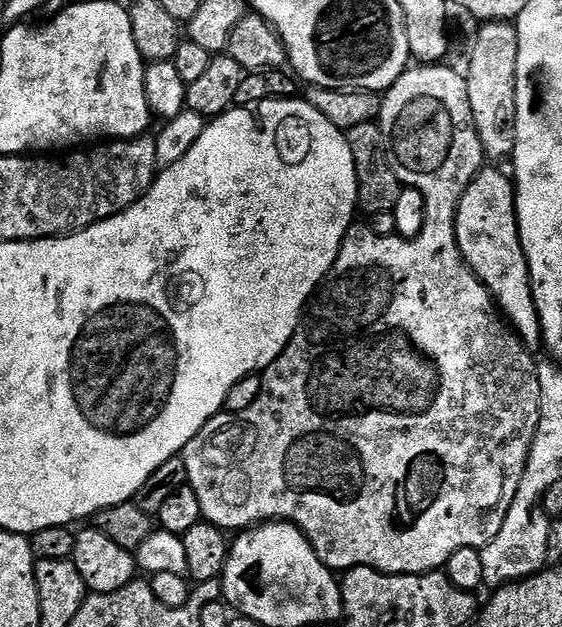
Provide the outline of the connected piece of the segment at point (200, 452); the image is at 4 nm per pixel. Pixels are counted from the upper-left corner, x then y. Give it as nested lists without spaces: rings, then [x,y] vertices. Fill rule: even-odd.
[[[410,66],[405,69],[405,73],[400,76],[397,81],[384,93],[381,102],[381,113],[377,122],[381,127],[382,134],[385,136],[385,146],[387,153],[387,161],[390,167],[395,170],[395,174],[401,180],[402,185],[406,187],[414,187],[420,190],[421,196],[424,198],[425,221],[421,227],[421,233],[417,236],[404,237],[399,235],[391,235],[385,239],[378,239],[372,234],[366,236],[350,235],[341,244],[339,254],[333,263],[333,269],[327,273],[325,279],[321,281],[320,288],[317,289],[311,303],[308,305],[307,314],[302,315],[301,323],[297,326],[297,332],[290,338],[289,344],[284,348],[274,364],[270,364],[264,369],[261,376],[261,393],[259,398],[255,398],[255,402],[251,402],[251,406],[247,406],[247,410],[239,413],[222,411],[220,414],[211,417],[203,426],[203,430],[199,430],[199,434],[195,434],[193,441],[185,447],[183,459],[187,466],[187,478],[189,479],[187,487],[195,490],[195,495],[199,498],[199,510],[202,517],[208,523],[213,524],[216,528],[222,530],[230,530],[229,528],[237,528],[236,530],[249,530],[259,524],[266,522],[284,522],[286,524],[294,524],[299,531],[309,539],[309,545],[315,550],[315,554],[324,564],[331,570],[348,570],[350,568],[376,568],[378,572],[388,572],[390,574],[420,574],[423,572],[436,572],[444,569],[445,563],[451,558],[451,554],[455,554],[455,550],[463,550],[464,548],[482,549],[486,544],[491,542],[491,538],[495,538],[495,534],[499,534],[499,526],[503,526],[503,518],[507,518],[507,510],[511,510],[511,502],[515,498],[515,494],[519,490],[519,482],[525,473],[527,466],[527,458],[529,451],[533,445],[533,439],[537,433],[539,426],[539,414],[541,413],[541,387],[539,386],[539,374],[537,373],[538,361],[533,360],[534,353],[525,347],[525,344],[517,337],[516,332],[503,319],[503,313],[497,306],[493,295],[483,286],[483,282],[477,275],[469,269],[469,265],[465,263],[463,254],[457,245],[457,211],[461,205],[463,194],[467,190],[467,186],[477,177],[483,165],[486,163],[487,157],[481,149],[481,139],[477,133],[477,127],[473,121],[473,111],[471,110],[471,102],[467,94],[467,79],[461,76],[453,68],[445,68],[446,66]],[[329,436],[334,436],[337,440],[342,440],[345,444],[353,447],[353,452],[361,460],[349,460],[349,456],[345,452],[332,452],[329,449]]]

